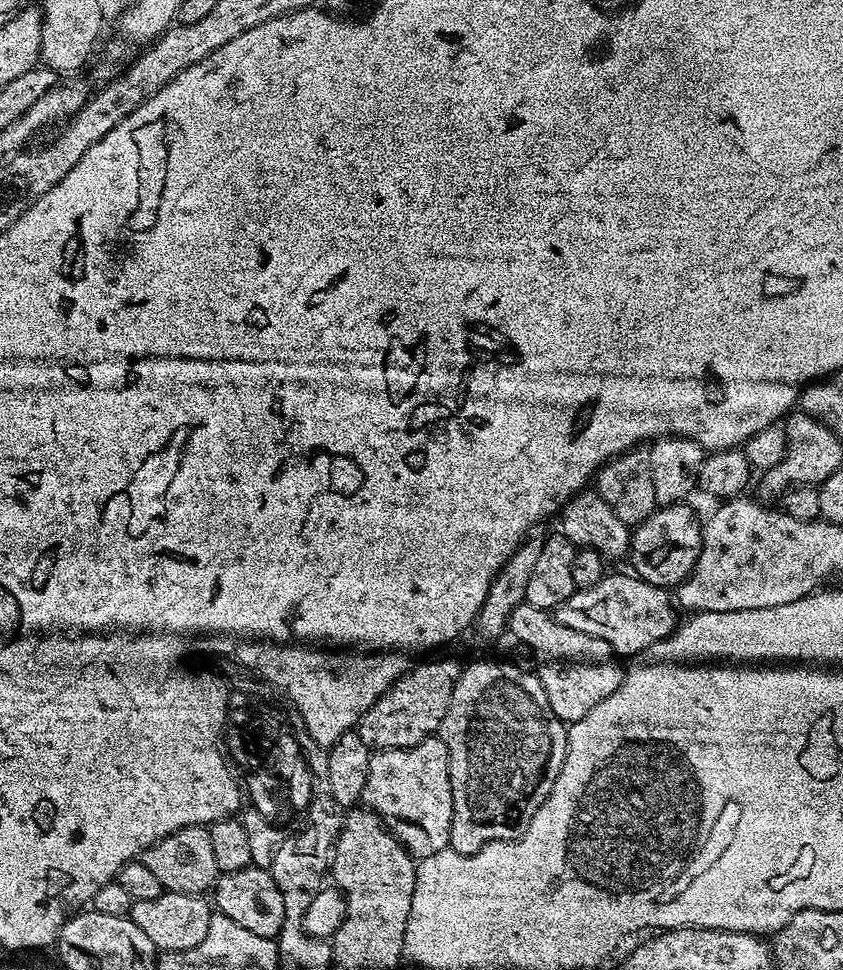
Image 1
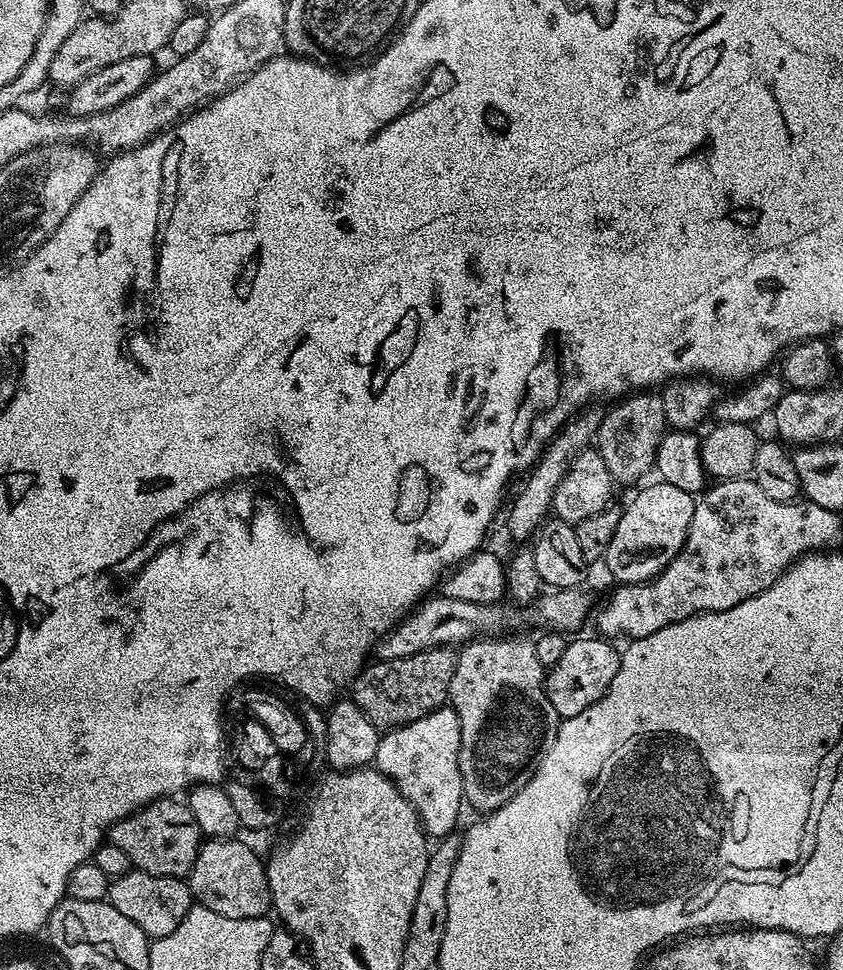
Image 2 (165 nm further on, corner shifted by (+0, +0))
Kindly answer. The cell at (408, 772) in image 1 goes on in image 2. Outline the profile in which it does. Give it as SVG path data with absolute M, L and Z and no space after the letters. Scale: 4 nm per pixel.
M445 706L401 728L385 731L378 742L375 768L398 786L420 816L425 833L432 838L443 838L457 831L460 804L462 808L465 803L462 770L458 766L461 738L458 714Z

